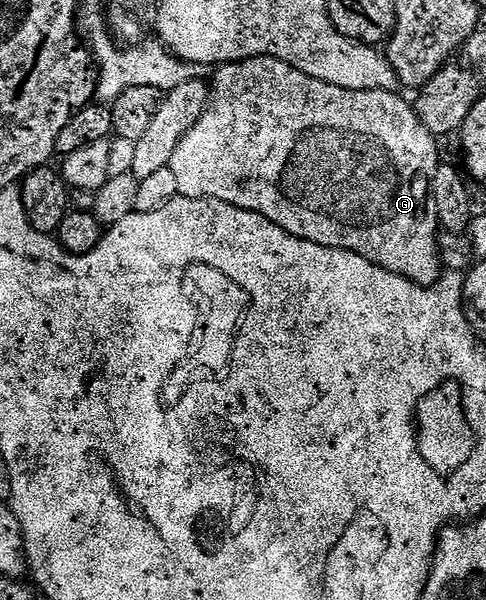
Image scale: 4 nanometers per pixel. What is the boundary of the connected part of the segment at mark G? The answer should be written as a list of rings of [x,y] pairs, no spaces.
[[[269,55],[262,57],[254,57],[253,59],[243,59],[237,63],[226,63],[215,68],[216,76],[210,82],[210,98],[208,108],[202,113],[202,117],[198,121],[198,125],[194,125],[186,133],[186,137],[182,137],[182,141],[178,145],[178,149],[174,149],[174,157],[170,164],[174,177],[178,180],[178,189],[180,195],[185,199],[217,199],[218,201],[226,201],[230,205],[234,205],[238,209],[246,209],[258,213],[262,217],[266,217],[270,221],[274,221],[274,225],[278,225],[282,229],[286,229],[286,233],[290,233],[294,237],[302,237],[306,241],[314,241],[318,245],[326,245],[327,247],[337,247],[338,249],[346,249],[358,253],[358,257],[366,257],[366,261],[370,261],[374,265],[378,265],[382,269],[386,269],[390,273],[398,273],[402,277],[406,277],[410,281],[414,281],[423,287],[435,285],[440,280],[442,274],[442,264],[440,261],[440,240],[438,236],[441,234],[440,218],[436,216],[436,206],[432,200],[432,174],[441,165],[442,156],[440,156],[440,147],[436,144],[433,128],[421,125],[418,122],[418,113],[412,107],[411,102],[406,98],[403,99],[400,93],[396,91],[351,91],[350,89],[338,89],[338,85],[326,85],[326,81],[318,81],[314,77],[310,77],[306,73],[302,73],[298,69],[294,69],[290,65],[286,65],[286,61],[278,61]]]

